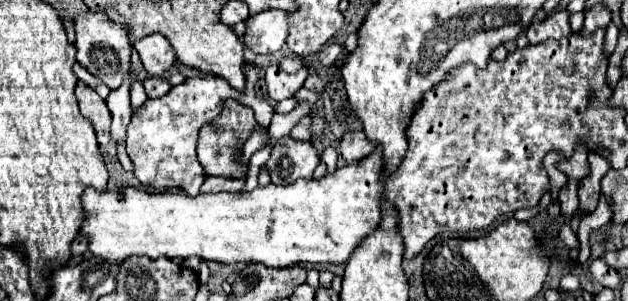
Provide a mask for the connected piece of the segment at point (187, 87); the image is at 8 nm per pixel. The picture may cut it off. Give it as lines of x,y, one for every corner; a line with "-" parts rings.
245,62
245,90
239,92
225,82
225,78
219,76
207,76
207,78
187,78
181,86
173,86
165,96
157,100
147,100
131,118
131,124
127,128
127,154
133,162
133,174
143,186
151,188
181,188
189,196
197,196
205,172
197,158
195,144
197,134
203,124
217,118
229,98
249,106
254,111
257,122
264,128
268,128
274,115
273,107
268,101
262,101
257,97
257,80
253,80
253,64

